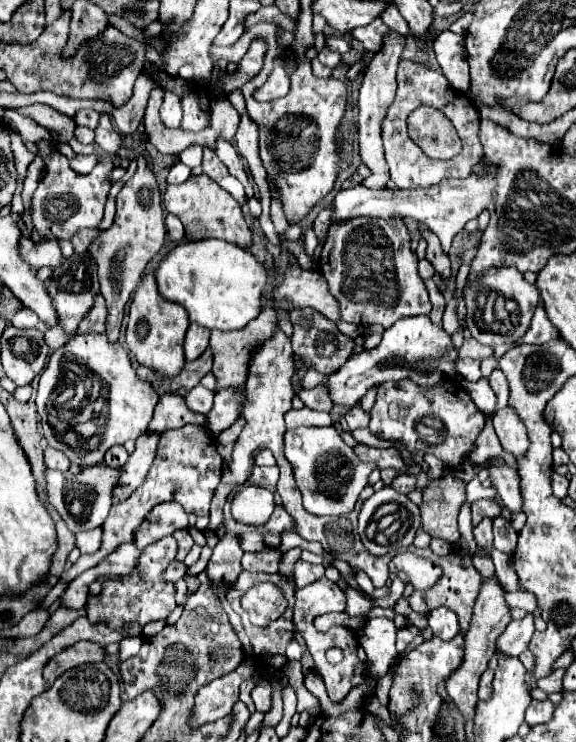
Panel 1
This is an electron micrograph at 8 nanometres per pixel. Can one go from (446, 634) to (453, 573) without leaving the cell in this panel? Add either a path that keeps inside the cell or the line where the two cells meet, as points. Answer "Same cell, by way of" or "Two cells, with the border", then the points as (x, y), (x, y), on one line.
Two cells, with the border (427, 614), (430, 614), (430, 611), (433, 611), (438, 607), (444, 606), (448, 609), (451, 609), (459, 617), (459, 626), (461, 632)

